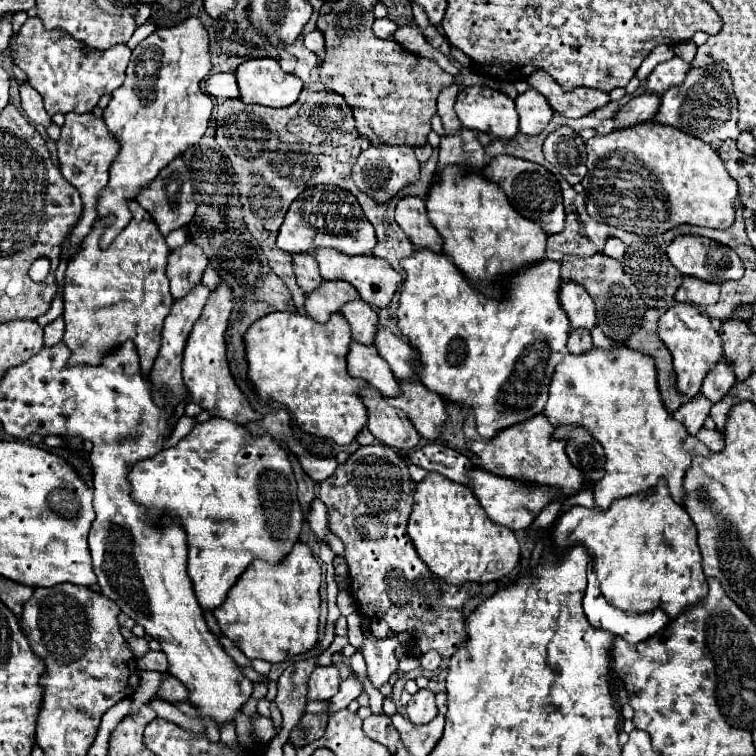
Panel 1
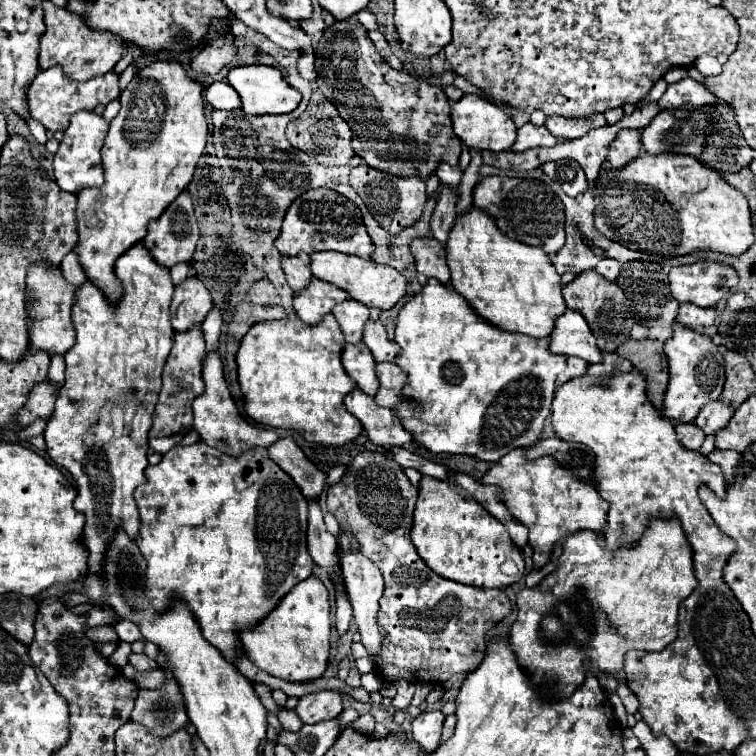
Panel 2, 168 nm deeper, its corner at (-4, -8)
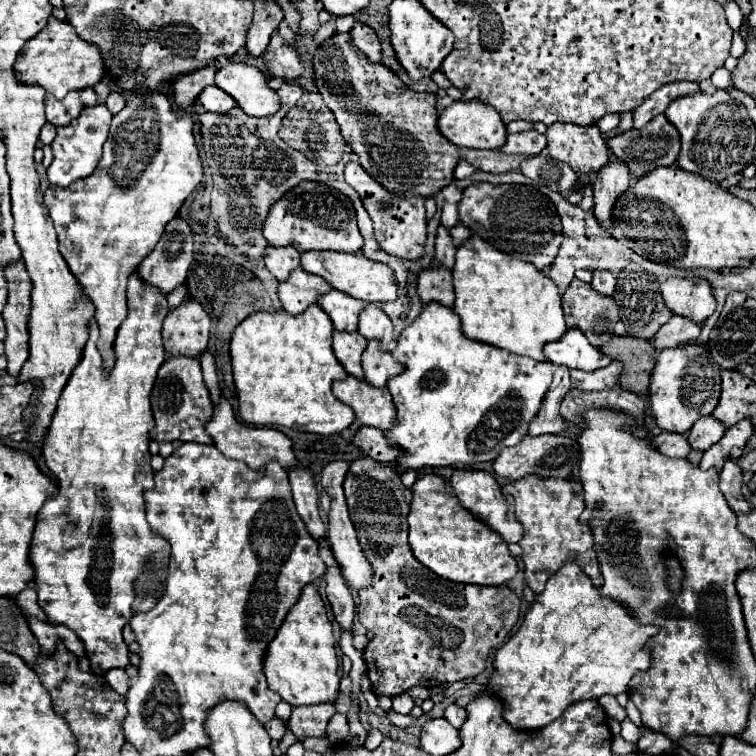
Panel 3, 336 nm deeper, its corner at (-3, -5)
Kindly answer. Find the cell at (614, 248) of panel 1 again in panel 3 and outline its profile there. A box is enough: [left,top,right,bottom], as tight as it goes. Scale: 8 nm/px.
[590,269,616,295]

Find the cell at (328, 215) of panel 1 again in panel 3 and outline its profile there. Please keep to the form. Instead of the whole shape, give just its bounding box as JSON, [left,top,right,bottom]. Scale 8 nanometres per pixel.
[262,181,364,253]

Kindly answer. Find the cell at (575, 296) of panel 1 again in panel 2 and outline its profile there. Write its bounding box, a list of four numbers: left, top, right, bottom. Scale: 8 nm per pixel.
[549,312,603,364]

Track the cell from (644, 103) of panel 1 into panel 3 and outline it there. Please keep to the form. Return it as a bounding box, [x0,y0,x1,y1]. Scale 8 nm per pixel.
[592,157,632,227]

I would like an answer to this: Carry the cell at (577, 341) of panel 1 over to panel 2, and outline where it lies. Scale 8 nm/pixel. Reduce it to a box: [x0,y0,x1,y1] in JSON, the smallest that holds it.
[555,358,587,388]

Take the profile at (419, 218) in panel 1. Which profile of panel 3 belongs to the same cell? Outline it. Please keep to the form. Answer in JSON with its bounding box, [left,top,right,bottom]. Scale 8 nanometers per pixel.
[418,267,454,305]

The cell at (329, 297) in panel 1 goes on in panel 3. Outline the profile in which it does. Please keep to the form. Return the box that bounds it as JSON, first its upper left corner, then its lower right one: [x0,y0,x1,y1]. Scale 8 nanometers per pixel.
[278,267,334,315]

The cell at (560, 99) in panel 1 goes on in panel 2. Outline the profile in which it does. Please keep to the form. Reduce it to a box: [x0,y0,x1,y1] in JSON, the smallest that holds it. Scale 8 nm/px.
[545,116,605,140]

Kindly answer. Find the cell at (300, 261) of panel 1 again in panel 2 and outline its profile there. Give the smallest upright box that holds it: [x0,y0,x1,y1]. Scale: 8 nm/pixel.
[281,254,311,292]

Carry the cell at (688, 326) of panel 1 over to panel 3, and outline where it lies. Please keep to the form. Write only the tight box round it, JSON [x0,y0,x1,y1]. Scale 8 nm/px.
[650,343,720,433]

